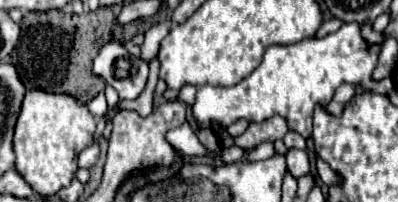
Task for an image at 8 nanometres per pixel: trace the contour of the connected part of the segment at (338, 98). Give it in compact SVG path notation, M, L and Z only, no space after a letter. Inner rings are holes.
M340 85L334 93L332 103L328 105L330 113L340 113L340 105L344 105L344 101L350 101L354 97L354 85Z

